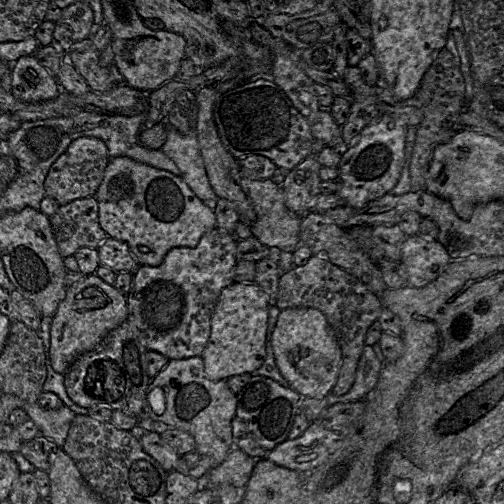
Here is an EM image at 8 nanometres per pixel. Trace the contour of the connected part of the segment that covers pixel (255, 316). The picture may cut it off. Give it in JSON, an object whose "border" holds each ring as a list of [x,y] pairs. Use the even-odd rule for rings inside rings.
{"border":[[[233,282],[221,291],[211,317],[210,336],[200,356],[207,379],[226,380],[234,375],[253,373],[262,365],[269,306],[267,294],[254,282]]]}

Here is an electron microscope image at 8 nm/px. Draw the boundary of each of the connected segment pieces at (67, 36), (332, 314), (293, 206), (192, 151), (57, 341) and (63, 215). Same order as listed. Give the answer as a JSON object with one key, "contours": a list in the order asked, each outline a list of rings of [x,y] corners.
{"contours":[[[[77,1],[62,9],[61,17],[55,23],[54,42],[60,50],[88,38],[94,22],[93,10],[87,1]]],[[[313,255],[302,266],[291,268],[279,277],[275,306],[279,310],[306,307],[319,310],[334,330],[341,350],[338,375],[330,394],[338,396],[351,387],[368,328],[378,319],[382,303],[364,284],[325,258]]],[[[309,155],[288,171],[281,185],[286,206],[299,216],[308,212],[308,202],[320,194],[319,170],[316,155]]],[[[167,126],[166,140],[160,149],[175,163],[180,171],[180,176],[196,196],[205,204],[214,205],[218,197],[209,182],[194,129],[188,134],[181,134]]],[[[96,274],[86,275],[69,286],[65,299],[52,317],[50,329],[50,360],[55,372],[64,375],[80,355],[94,350],[110,331],[127,318],[127,296]]],[[[94,196],[60,205],[49,220],[62,258],[73,256],[79,248],[98,249],[109,237],[99,224]]]]}

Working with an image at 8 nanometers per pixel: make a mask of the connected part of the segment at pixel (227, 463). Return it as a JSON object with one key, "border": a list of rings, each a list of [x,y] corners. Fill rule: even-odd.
{"border":[[[232,448],[224,461],[211,468],[199,482],[199,489],[213,489],[222,484],[244,488],[249,481],[256,459],[239,448]]]}

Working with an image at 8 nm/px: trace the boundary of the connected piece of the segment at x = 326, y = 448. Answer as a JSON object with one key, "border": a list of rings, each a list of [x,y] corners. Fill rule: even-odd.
{"border":[[[310,423],[299,437],[276,445],[265,459],[277,466],[305,473],[325,463],[341,446],[342,441],[342,432],[334,432],[317,423]]]}

